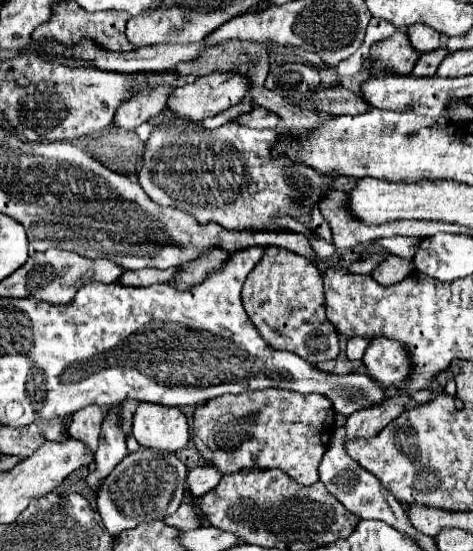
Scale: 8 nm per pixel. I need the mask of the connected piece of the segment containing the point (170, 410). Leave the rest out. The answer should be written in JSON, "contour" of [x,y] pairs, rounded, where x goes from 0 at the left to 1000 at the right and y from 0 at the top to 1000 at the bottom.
{"contour":[[[298,733],[281,755],[281,791],[302,813],[374,820],[400,802],[395,755],[366,737]]]}

